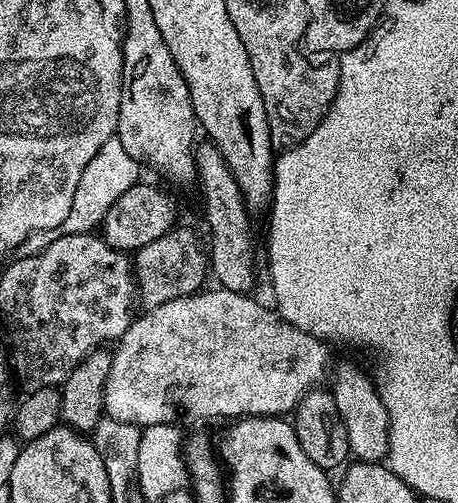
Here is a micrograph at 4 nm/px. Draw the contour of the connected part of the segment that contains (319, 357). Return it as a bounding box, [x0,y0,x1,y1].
[104,288,332,428]

